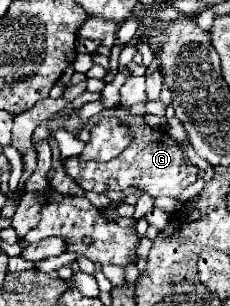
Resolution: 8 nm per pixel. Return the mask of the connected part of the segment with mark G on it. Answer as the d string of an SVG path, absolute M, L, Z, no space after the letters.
M119 105L115 109L103 109L101 115L95 115L89 119L89 123L77 133L77 139L89 139L89 125L95 125L99 119L103 117L119 117L125 119L133 133L135 139L131 141L131 145L113 161L109 163L99 163L99 161L81 161L79 157L69 157L65 161L65 173L85 191L95 191L95 193L105 193L107 189L113 191L125 191L131 185L141 187L145 193L149 193L151 197L159 197L159 195L167 195L167 197L177 197L185 187L189 187L191 183L197 181L197 173L199 169L189 161L189 157L185 155L183 147L165 131L157 131L153 127L147 125L147 121L143 117L131 117L131 109L125 105Z

